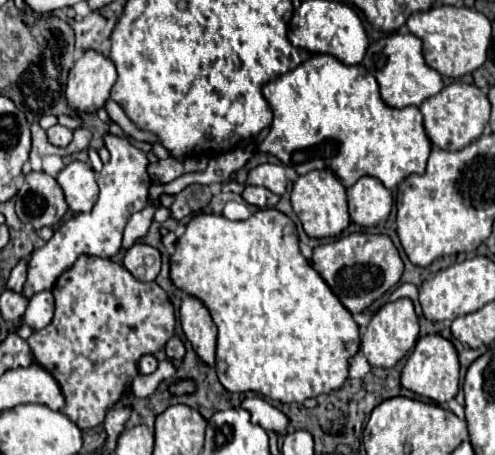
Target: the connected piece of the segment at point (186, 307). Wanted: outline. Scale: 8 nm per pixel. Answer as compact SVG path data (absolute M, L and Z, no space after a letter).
M185 296L181 310L179 310L181 326L191 342L197 356L207 366L215 366L215 340L217 340L217 326L211 320L209 310L193 296Z

